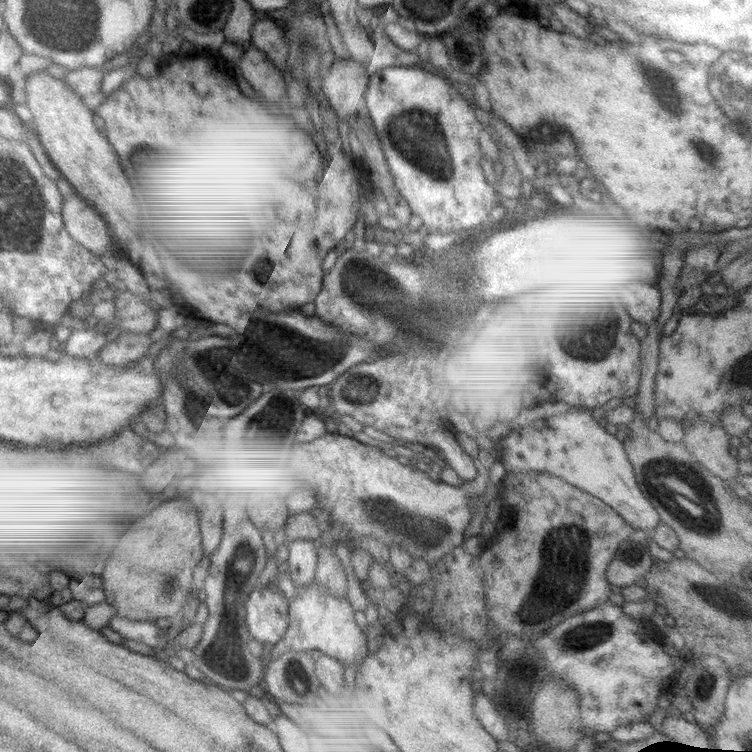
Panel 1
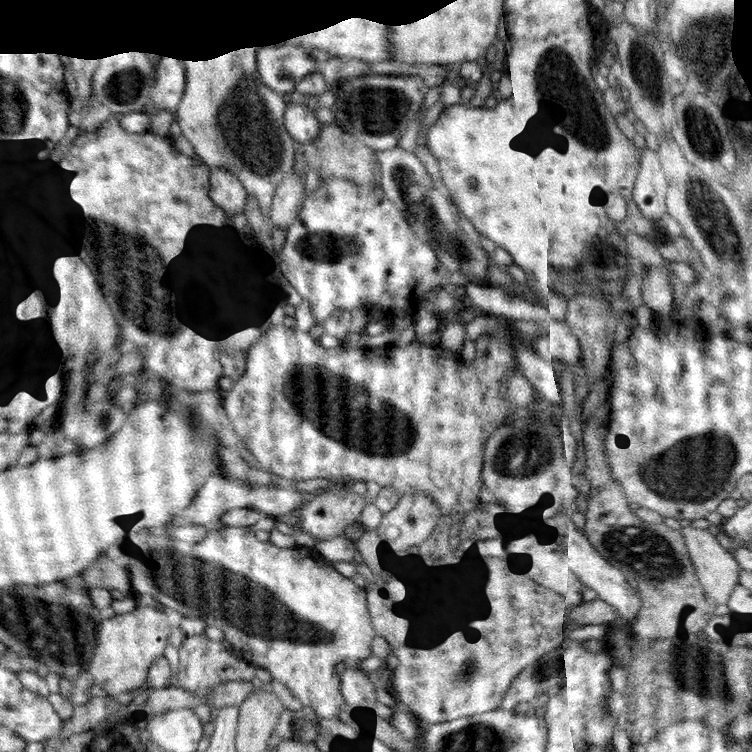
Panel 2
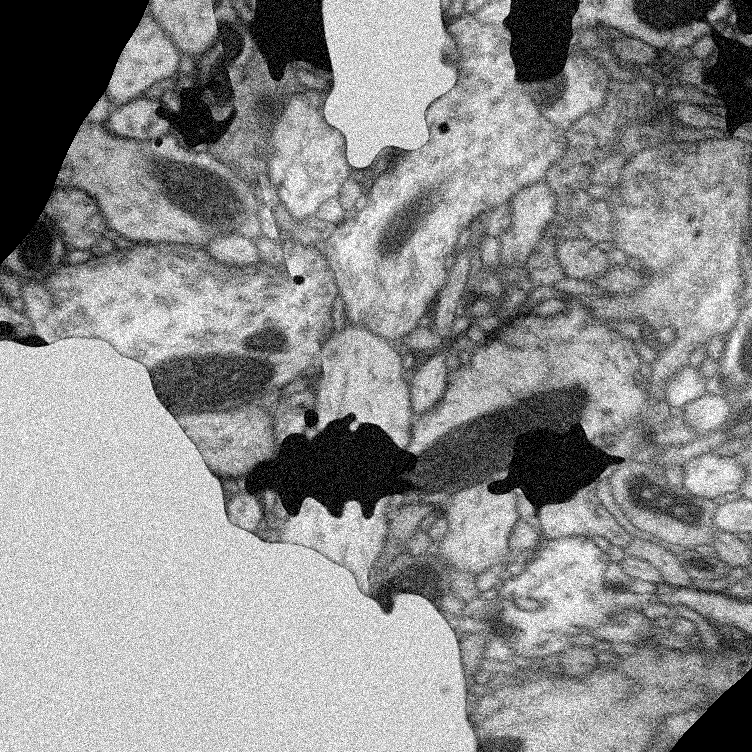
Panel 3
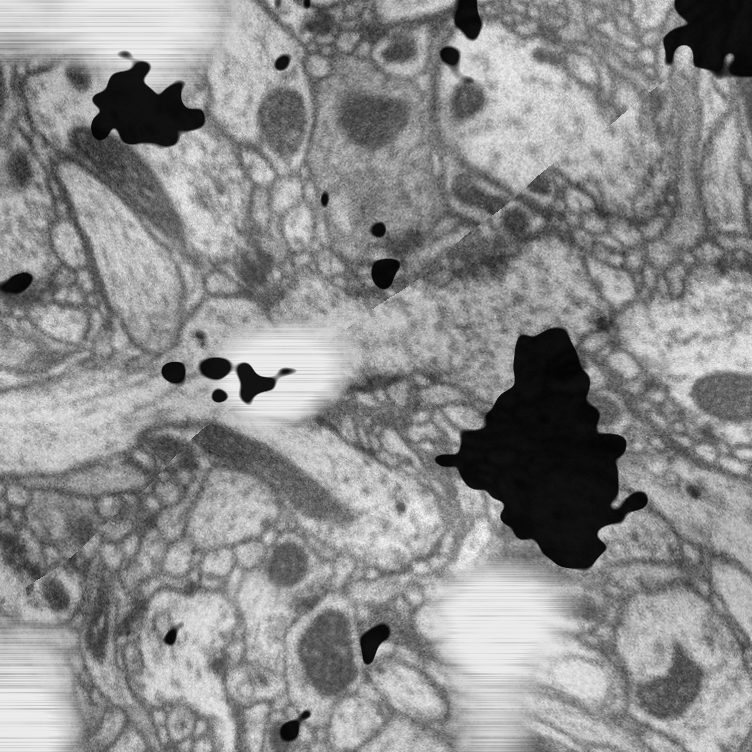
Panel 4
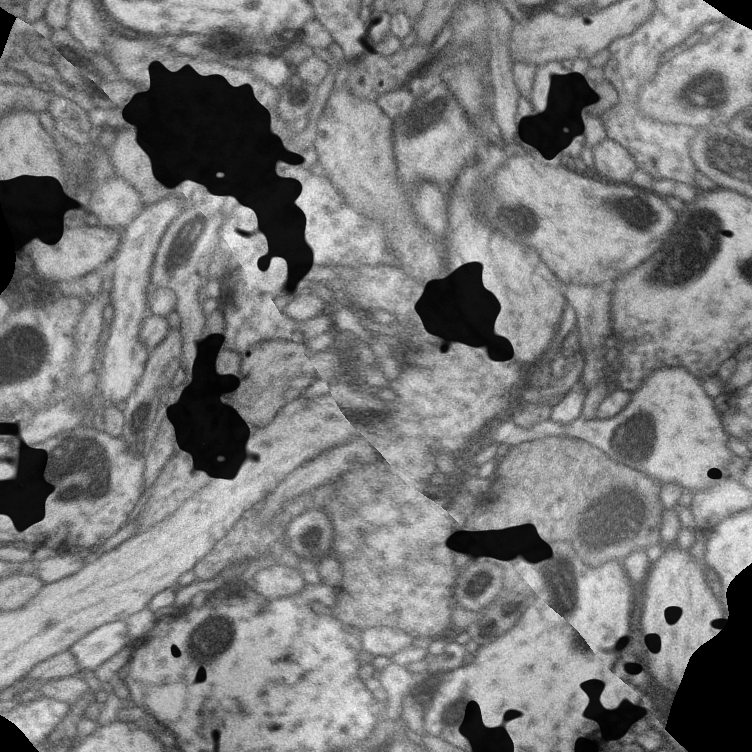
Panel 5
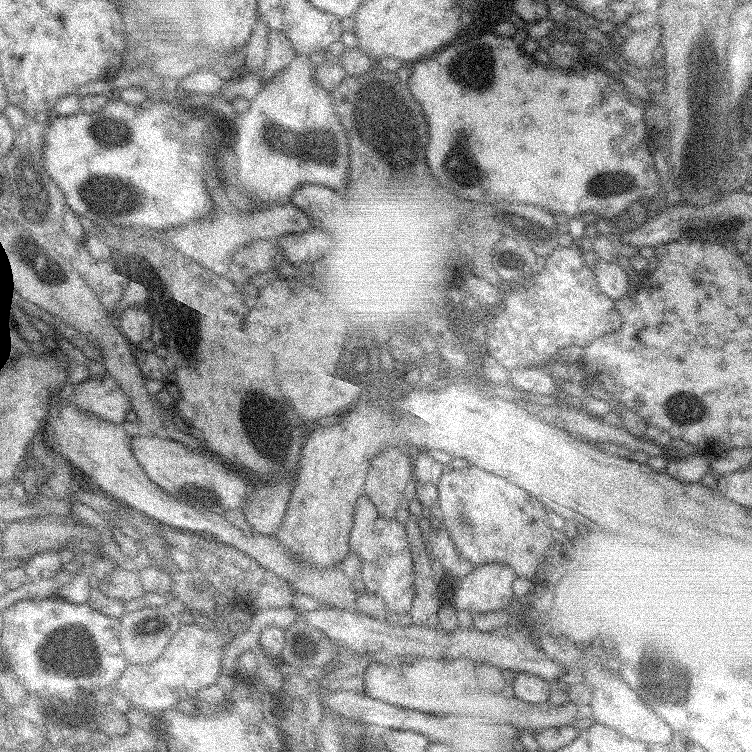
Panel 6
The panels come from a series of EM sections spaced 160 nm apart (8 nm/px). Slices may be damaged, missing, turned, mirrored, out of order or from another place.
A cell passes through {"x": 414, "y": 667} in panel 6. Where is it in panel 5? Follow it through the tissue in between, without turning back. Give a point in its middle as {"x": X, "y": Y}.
{"x": 183, "y": 258}

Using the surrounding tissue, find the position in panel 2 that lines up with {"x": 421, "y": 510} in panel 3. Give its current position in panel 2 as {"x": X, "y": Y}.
{"x": 111, "y": 582}

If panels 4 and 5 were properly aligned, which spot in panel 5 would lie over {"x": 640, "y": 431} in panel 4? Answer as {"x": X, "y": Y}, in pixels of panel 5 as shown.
{"x": 213, "y": 565}

